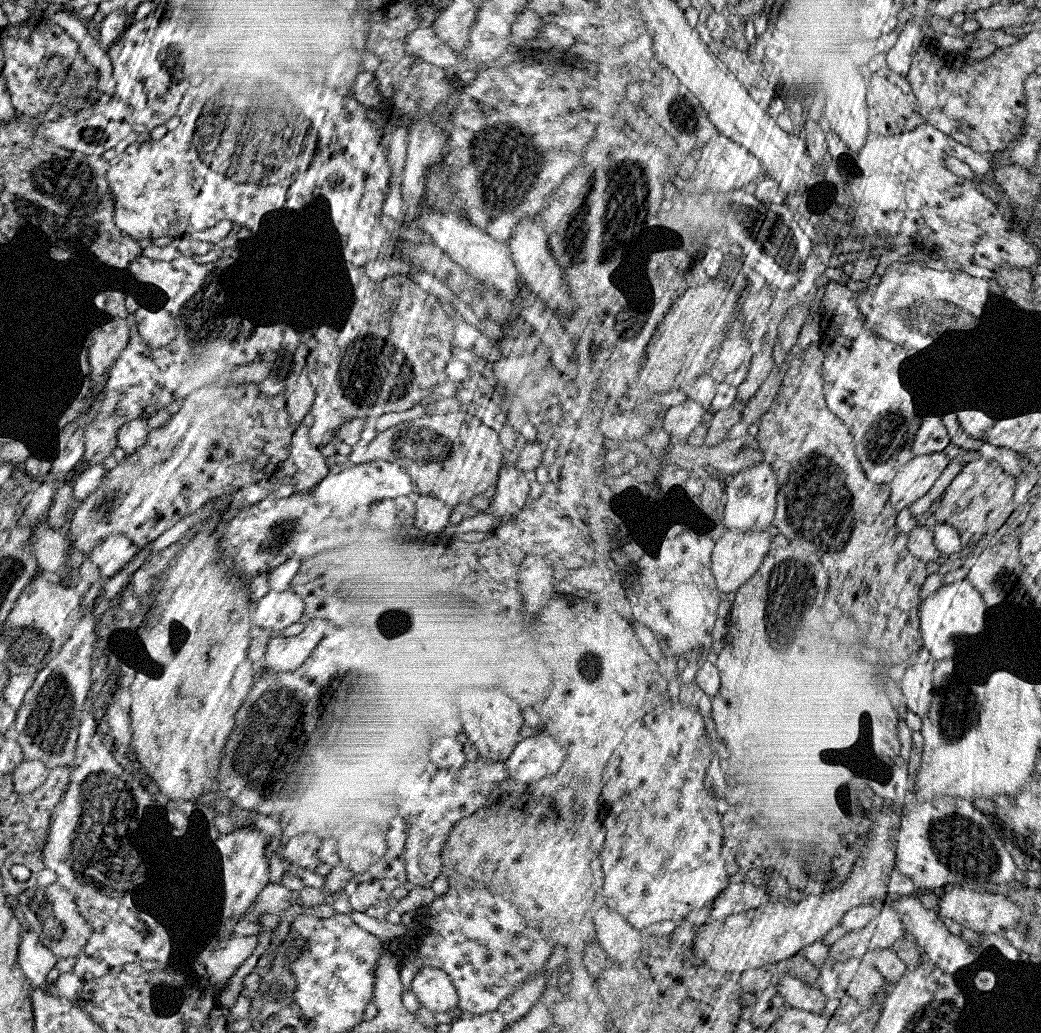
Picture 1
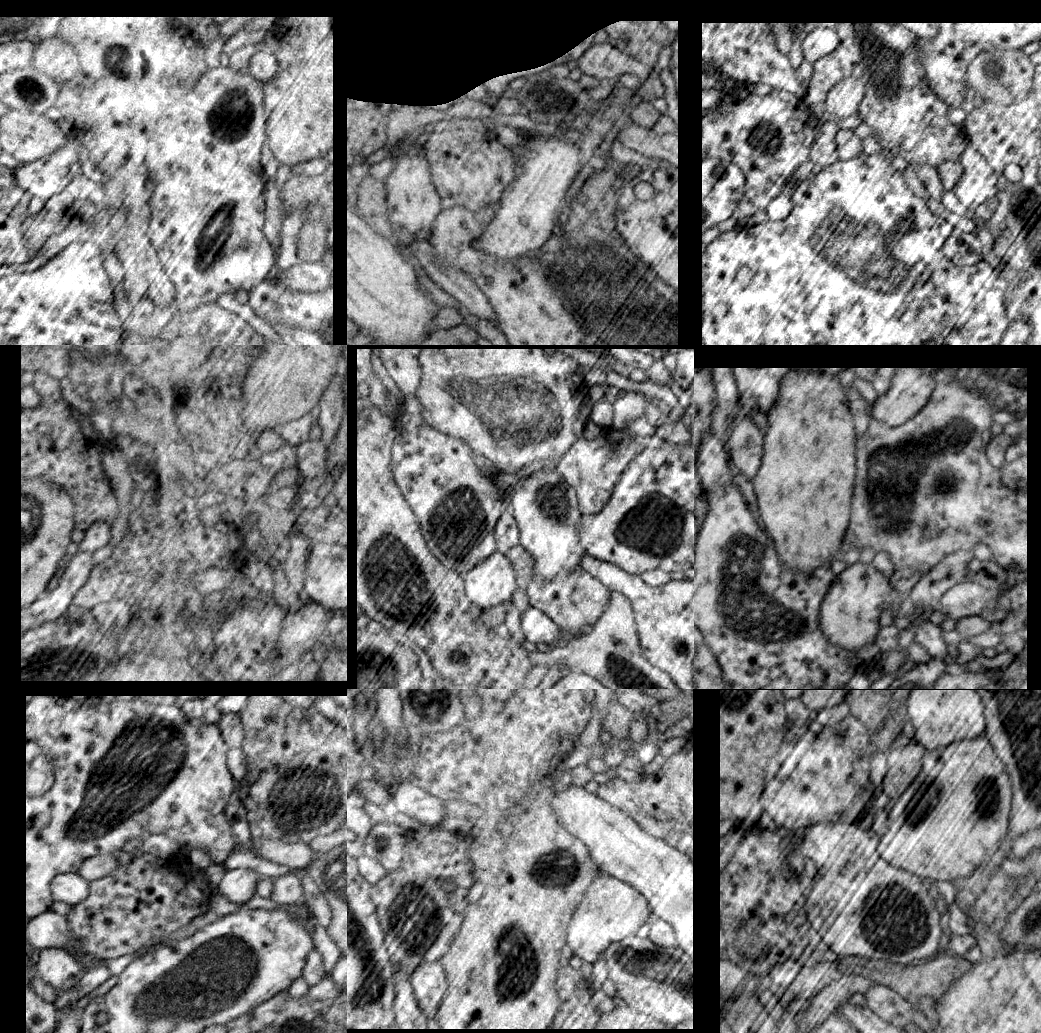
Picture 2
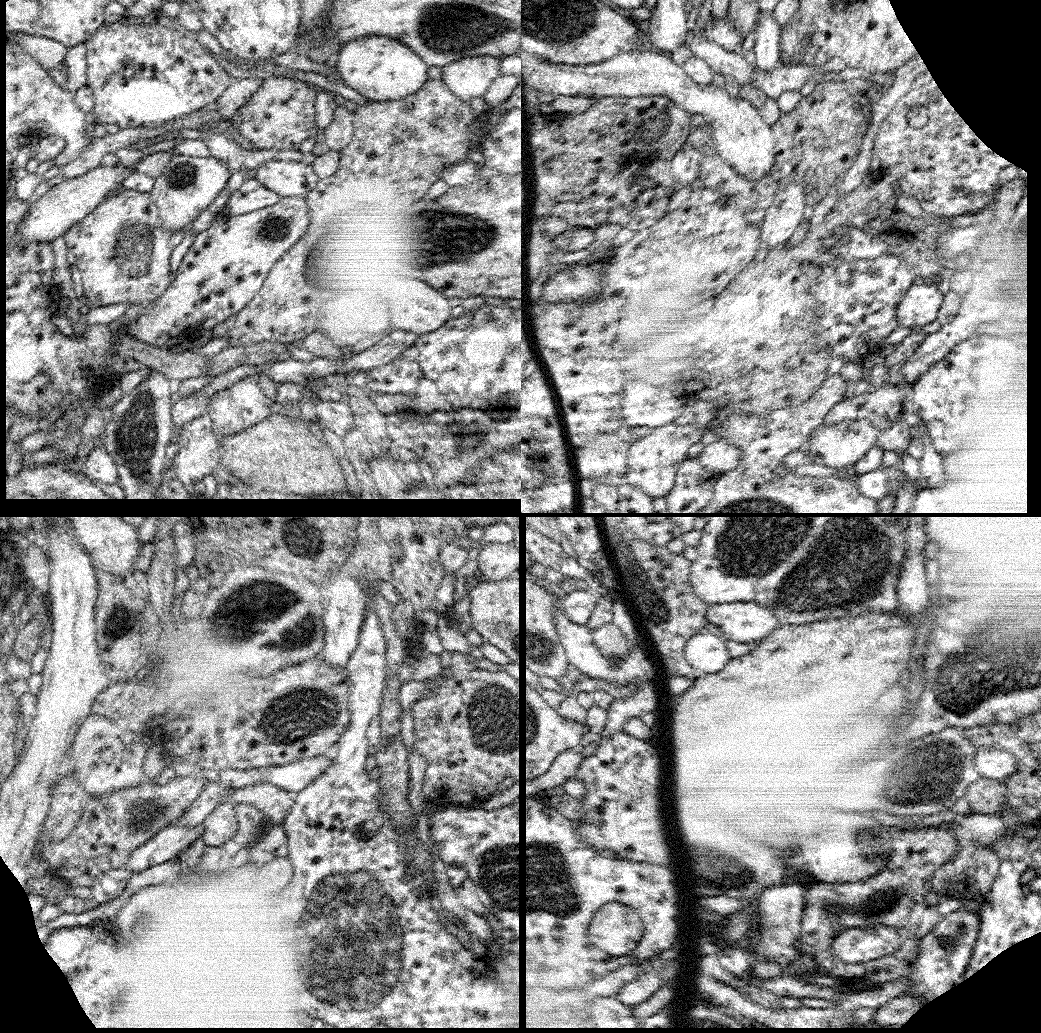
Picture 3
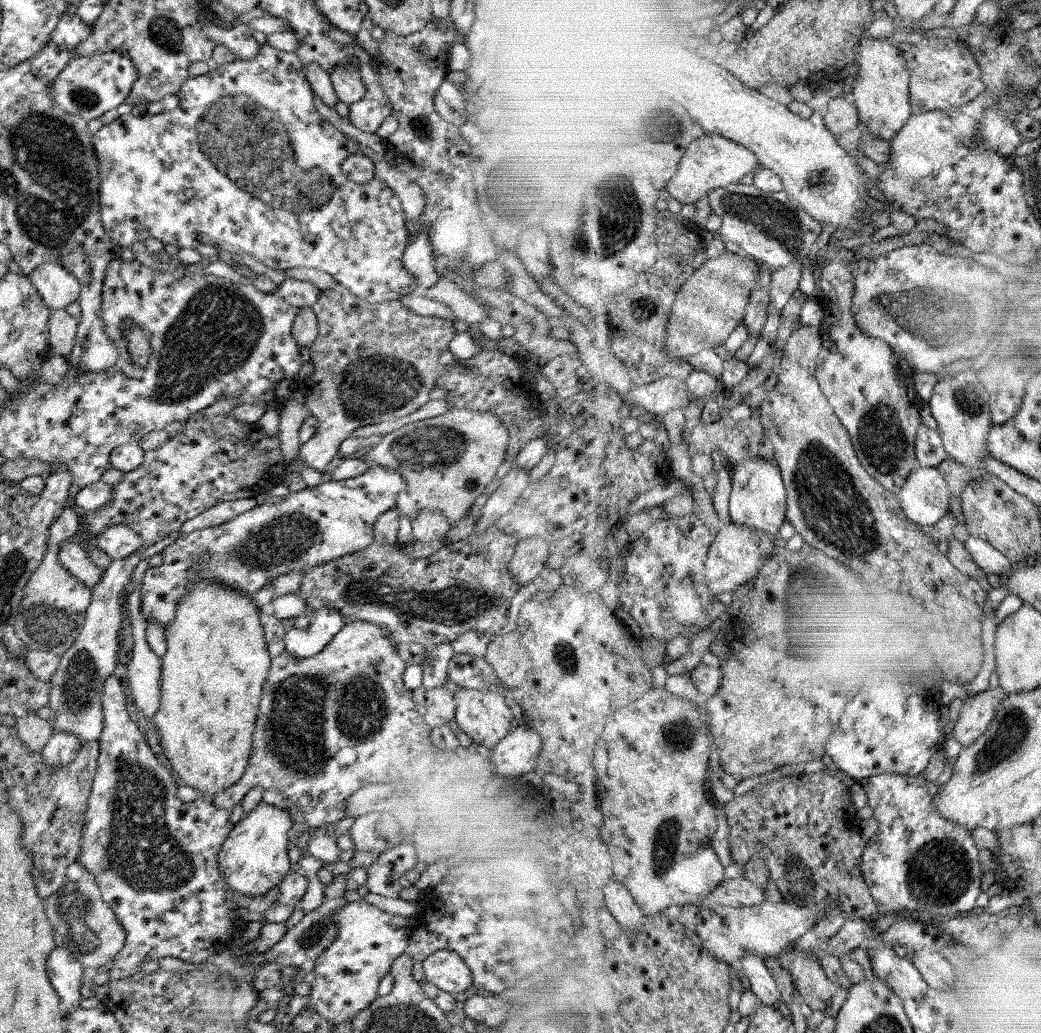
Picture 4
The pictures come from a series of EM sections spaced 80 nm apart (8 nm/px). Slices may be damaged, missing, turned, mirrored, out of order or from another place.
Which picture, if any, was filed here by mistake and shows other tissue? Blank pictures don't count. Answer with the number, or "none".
none

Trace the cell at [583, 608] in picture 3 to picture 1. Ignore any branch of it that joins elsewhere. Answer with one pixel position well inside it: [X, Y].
[431, 512]

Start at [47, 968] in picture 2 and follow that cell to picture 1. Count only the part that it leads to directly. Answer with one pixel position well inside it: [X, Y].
[112, 554]

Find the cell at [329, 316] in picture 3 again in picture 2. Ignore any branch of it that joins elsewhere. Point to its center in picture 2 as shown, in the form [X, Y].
[335, 575]

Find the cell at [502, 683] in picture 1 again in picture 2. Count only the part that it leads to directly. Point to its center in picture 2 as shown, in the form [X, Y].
[52, 56]

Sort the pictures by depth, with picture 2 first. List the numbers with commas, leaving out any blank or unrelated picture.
2, 4, 1, 3

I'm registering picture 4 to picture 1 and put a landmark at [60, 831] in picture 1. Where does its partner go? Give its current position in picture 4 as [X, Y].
[88, 827]

